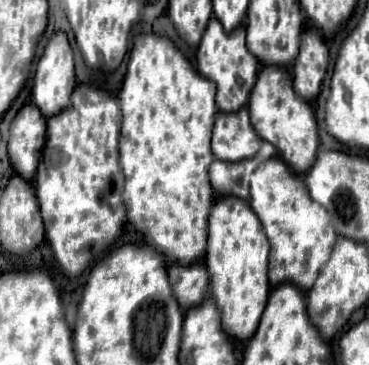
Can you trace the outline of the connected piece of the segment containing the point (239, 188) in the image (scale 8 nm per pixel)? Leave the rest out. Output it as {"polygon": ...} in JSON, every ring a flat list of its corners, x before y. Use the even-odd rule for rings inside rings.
{"polygon":[[214,159,210,165,210,181,216,193,230,193,240,199,250,197,250,183,248,173,254,171,258,165,252,159,242,159,242,163,222,163]]}

